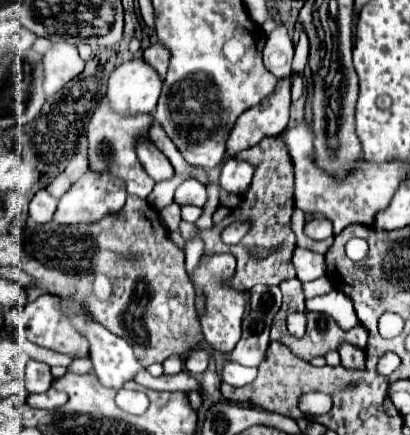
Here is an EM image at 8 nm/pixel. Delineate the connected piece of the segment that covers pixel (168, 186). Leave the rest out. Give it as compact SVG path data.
M174 177L170 183L158 183L156 187L154 187L154 191L148 195L148 203L156 209L158 207L158 211L162 209L162 207L166 207L170 201L172 201L172 195L174 195L174 189L180 185L184 181L184 177Z

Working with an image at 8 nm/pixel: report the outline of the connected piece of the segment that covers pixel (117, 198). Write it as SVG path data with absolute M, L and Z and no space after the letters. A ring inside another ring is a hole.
M86 171L74 187L70 187L62 199L58 201L58 209L54 213L54 223L60 225L80 225L80 223L96 223L112 213L118 213L124 207L126 201L126 189L118 179L110 179L110 175L94 175L92 171Z

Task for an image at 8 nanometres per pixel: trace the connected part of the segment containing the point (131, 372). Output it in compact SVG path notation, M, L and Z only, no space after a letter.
M62 307L62 311L66 311L66 315L74 319L74 325L88 337L94 373L104 387L122 389L126 381L132 381L134 375L144 369L134 353L134 347L130 347L126 339L110 333L100 323L86 321L80 315L74 315L68 307Z

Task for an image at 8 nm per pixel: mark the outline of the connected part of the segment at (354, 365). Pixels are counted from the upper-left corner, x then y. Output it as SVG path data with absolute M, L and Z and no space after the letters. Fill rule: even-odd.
M344 341L344 343L338 345L338 353L340 353L340 359L342 359L344 367L348 367L348 369L362 369L364 351L360 347Z

